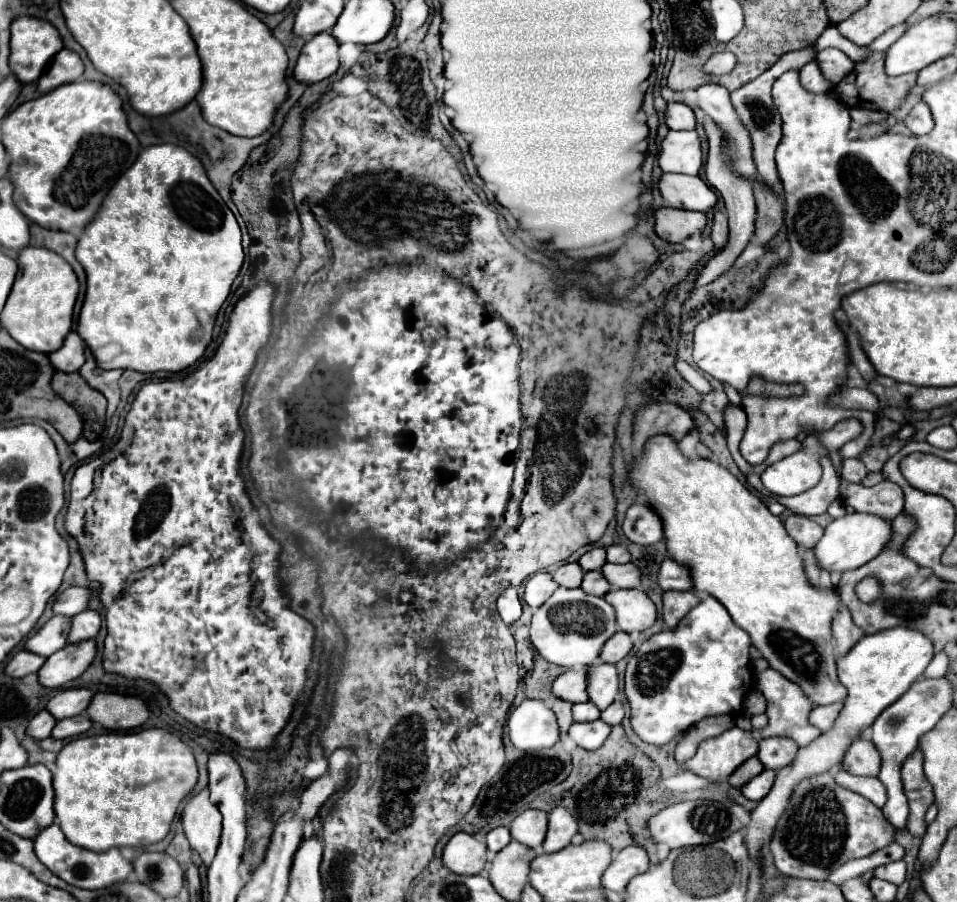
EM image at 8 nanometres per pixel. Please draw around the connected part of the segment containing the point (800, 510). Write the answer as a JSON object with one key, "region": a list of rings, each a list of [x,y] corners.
{"region":[[[824,457],[820,461],[820,465],[824,467],[824,471],[822,471],[820,483],[814,489],[808,489],[800,495],[794,495],[794,497],[776,497],[776,499],[784,507],[788,507],[792,513],[798,513],[798,515],[812,517],[812,515],[826,513],[830,503],[840,497],[840,491],[838,491],[840,481],[838,481],[836,469],[828,457]]]}

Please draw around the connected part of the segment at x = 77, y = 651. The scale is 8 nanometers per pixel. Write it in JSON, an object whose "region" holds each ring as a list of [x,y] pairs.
{"region":[[[86,639],[80,643],[68,643],[46,659],[38,671],[38,679],[44,687],[60,687],[66,681],[80,677],[96,657],[96,641]]]}

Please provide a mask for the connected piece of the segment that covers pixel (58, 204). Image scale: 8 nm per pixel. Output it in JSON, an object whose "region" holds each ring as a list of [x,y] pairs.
{"region":[[[100,81],[66,83],[38,99],[26,101],[2,119],[2,143],[10,155],[10,179],[14,183],[14,203],[34,223],[46,229],[82,229],[100,209],[102,199],[114,181],[136,161],[140,143],[128,127],[122,99],[110,85]]]}

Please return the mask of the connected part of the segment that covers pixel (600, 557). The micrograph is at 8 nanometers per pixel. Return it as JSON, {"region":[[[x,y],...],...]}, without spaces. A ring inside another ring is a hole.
{"region":[[[590,549],[588,553],[584,553],[580,559],[578,559],[578,565],[582,567],[582,571],[596,571],[600,569],[602,565],[606,563],[606,551],[604,549]]]}

